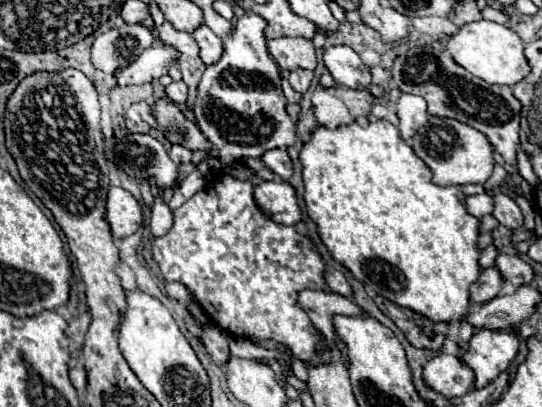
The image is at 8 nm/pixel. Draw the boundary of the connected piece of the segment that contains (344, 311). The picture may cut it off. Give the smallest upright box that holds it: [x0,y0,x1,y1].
[298,290,362,354]

